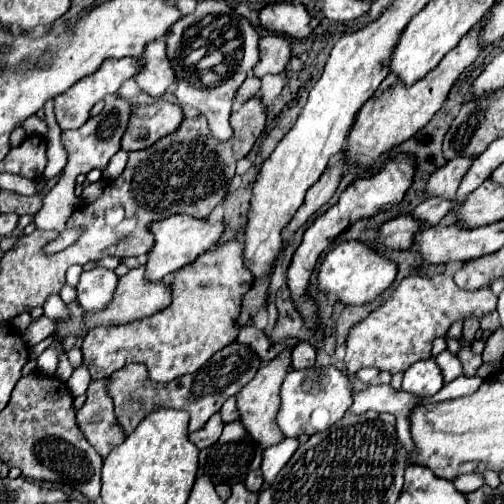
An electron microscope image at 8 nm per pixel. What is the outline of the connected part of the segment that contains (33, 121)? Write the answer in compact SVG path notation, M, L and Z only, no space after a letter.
M31 116L29 120L25 120L23 130L27 132L27 136L33 136L33 134L37 134L37 136L47 136L47 124L45 124L43 120L39 120L37 116Z

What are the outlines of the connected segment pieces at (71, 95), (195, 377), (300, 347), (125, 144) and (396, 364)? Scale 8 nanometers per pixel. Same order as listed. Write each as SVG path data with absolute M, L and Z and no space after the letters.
M111 58L111 60L105 60L105 62L99 66L99 70L97 70L95 74L91 74L91 76L79 80L79 82L77 82L73 88L69 88L65 94L57 96L53 104L55 104L55 118L57 118L57 124L61 126L61 130L75 130L75 128L81 128L81 126L87 122L91 108L93 108L99 100L107 98L109 94L117 94L119 86L121 86L125 80L133 78L135 74L137 74L137 60L135 60L135 58L121 58L121 60L113 60L113 58Z
M233 342L225 346L221 352L217 352L201 370L193 374L179 376L177 380L169 384L157 384L149 378L145 364L127 364L121 370L117 370L109 382L109 394L115 402L115 416L119 424L123 426L125 434L131 434L137 424L153 410L157 408L175 408L175 410L187 410L191 414L189 420L189 432L199 430L215 412L221 410L223 402L231 396L235 396L259 370L261 360L259 356L245 344Z
M299 342L291 354L291 368L295 370L311 368L315 364L315 354L317 354L317 348L311 342Z
M159 100L155 104L131 106L131 116L121 140L121 148L125 152L149 148L161 136L175 132L181 120L183 120L183 112L181 112L181 106L177 104Z
M437 274L433 278L407 276L385 300L385 304L375 308L363 322L351 328L345 354L347 372L355 374L365 366L375 366L379 370L387 370L389 374L405 372L413 362L431 356L431 342L437 336L445 336L453 322L459 318L465 320L469 314L481 318L483 314L495 310L495 306L497 296L489 286L467 292L455 286L451 274Z

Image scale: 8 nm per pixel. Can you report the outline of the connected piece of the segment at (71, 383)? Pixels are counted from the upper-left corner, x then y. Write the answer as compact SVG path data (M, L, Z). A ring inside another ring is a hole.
M83 362L79 368L75 368L75 372L71 374L71 378L67 380L67 386L69 386L69 390L71 390L73 396L81 396L81 394L85 394L89 382L91 382L89 364Z

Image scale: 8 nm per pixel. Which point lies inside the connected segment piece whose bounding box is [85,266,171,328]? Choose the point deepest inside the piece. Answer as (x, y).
(136, 297)

